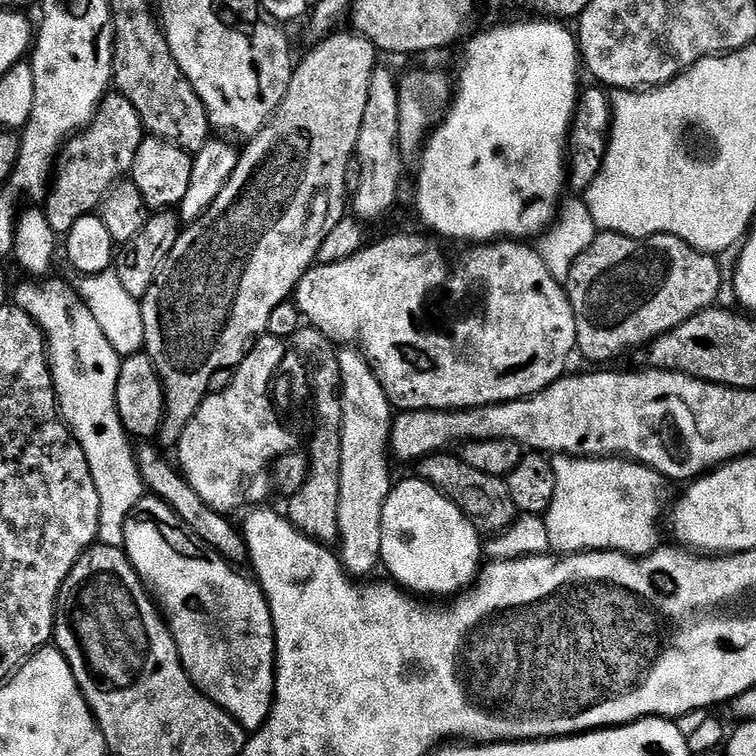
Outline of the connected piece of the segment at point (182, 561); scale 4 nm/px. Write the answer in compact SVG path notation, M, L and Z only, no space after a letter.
M151 494L145 495L138 506L130 510L123 549L172 631L180 661L193 684L219 708L225 708L243 726L245 733L255 732L268 721L276 691L276 633L272 631L268 599L259 583L238 573L240 571L213 548L206 548L202 538L198 538L166 502Z

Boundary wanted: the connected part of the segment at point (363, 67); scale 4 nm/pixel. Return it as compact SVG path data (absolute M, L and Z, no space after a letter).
M337 31L327 40L313 43L312 49L301 60L299 57L298 63L292 70L290 86L286 90L278 110L265 124L263 130L245 143L248 145L245 146L244 152L242 148L242 155L236 161L234 174L230 174L226 186L222 186L222 194L218 194L218 198L214 198L212 205L181 231L180 237L174 242L174 250L170 250L170 254L166 258L166 262L161 264L160 273L154 278L150 290L146 290L143 300L139 301L142 325L145 326L143 351L154 362L156 372L160 375L160 381L164 384L164 421L161 422L158 433L158 444L161 449L175 449L179 445L186 426L190 426L190 422L194 418L194 414L198 414L205 396L209 395L210 389L213 387L213 385L211 386L212 379L219 374L220 368L226 367L227 364L237 366L243 362L247 353L257 343L256 339L267 333L271 311L295 293L301 278L308 273L309 268L316 264L316 255L322 242L326 242L326 234L330 234L330 230L334 230L334 226L338 226L338 222L345 219L346 197L350 192L348 164L350 168L356 154L358 130L362 130L362 114L366 114L366 98L370 94L370 82L378 67L378 61L376 61L378 49L359 32L344 31Z

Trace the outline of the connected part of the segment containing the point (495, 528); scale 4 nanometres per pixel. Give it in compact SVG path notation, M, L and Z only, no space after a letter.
M448 450L435 452L433 456L425 456L419 461L418 468L420 468L419 479L425 484L434 485L447 500L460 507L481 533L502 532L515 522L518 513L514 506L514 498L510 498L507 479L482 474L482 470L466 466L466 462L460 459L459 455Z

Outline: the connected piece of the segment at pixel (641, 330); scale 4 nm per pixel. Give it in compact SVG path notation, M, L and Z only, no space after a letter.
M601 231L597 235L596 241L574 262L574 266L570 270L570 278L566 282L570 306L576 319L576 347L579 355L584 355L588 360L612 360L615 356L620 356L623 352L638 347L639 344L641 346L651 344L662 334L682 326L682 322L686 322L690 318L694 318L694 314L713 307L719 301L716 299L720 296L720 264L716 260L719 259L715 255L700 252L697 248L691 248L686 241L677 236L647 236L645 240L639 240L633 236L623 236L617 232Z

